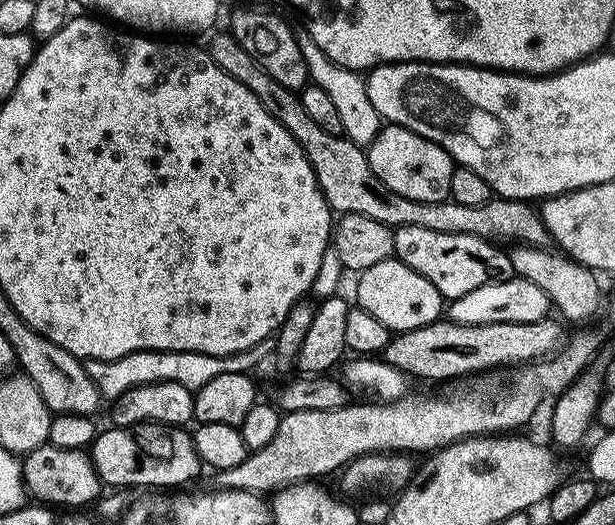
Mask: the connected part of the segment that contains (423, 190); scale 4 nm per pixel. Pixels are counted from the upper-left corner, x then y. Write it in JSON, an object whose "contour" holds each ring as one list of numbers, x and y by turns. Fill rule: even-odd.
{"contour":[[399,125,383,128,375,141,368,146,371,174,386,189,391,189,398,197,406,201,415,201,418,205,442,205,450,201,452,175,456,162,442,145,424,139]]}

